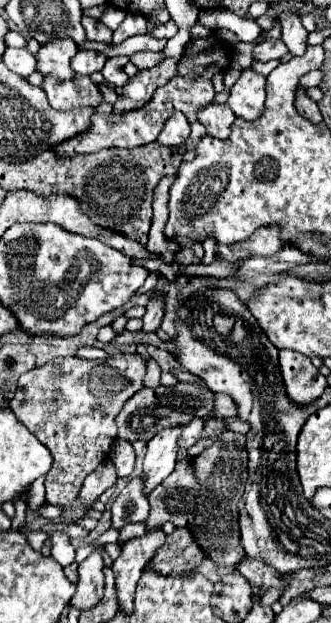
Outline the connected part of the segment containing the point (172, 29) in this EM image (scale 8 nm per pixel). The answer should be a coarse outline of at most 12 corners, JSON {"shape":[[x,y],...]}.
{"shape":[[170,20],[166,24],[154,23],[150,31],[152,37],[170,39],[178,31]]}

